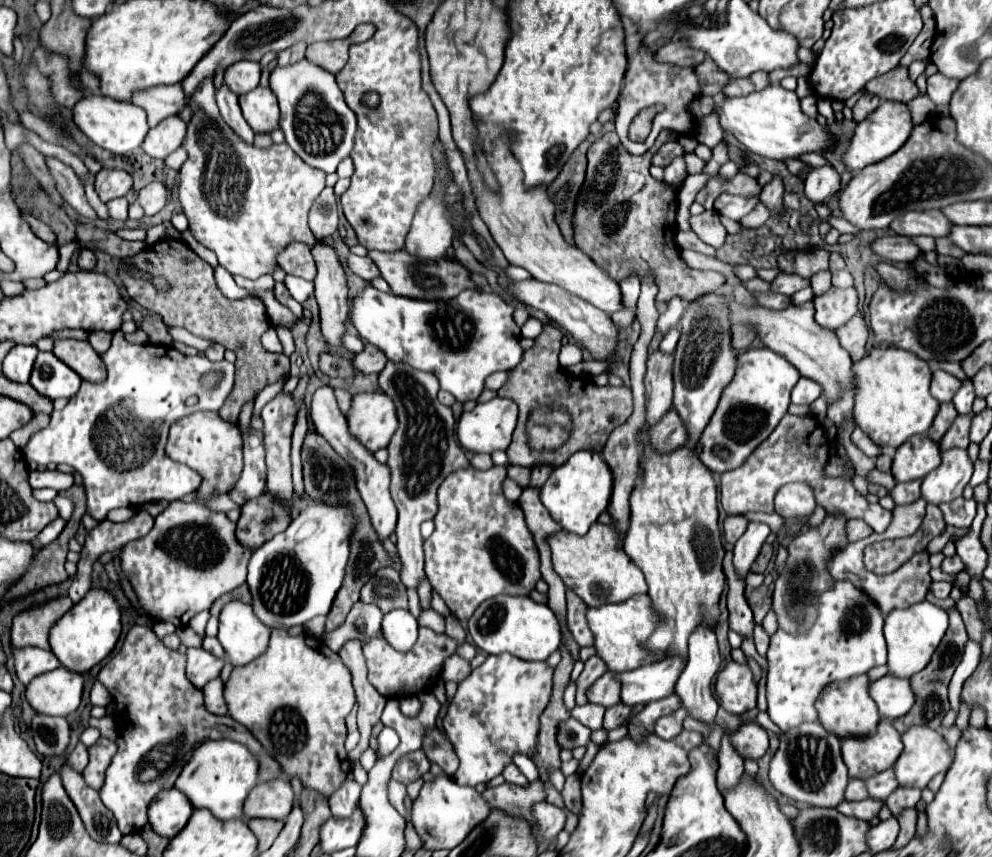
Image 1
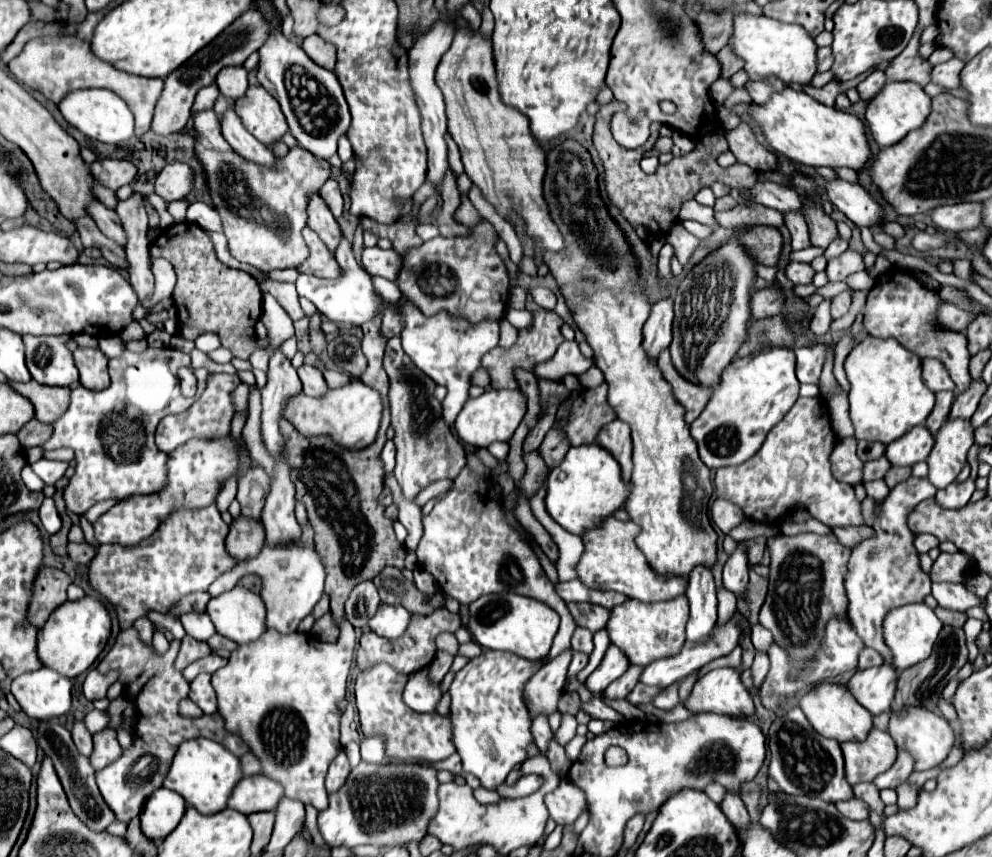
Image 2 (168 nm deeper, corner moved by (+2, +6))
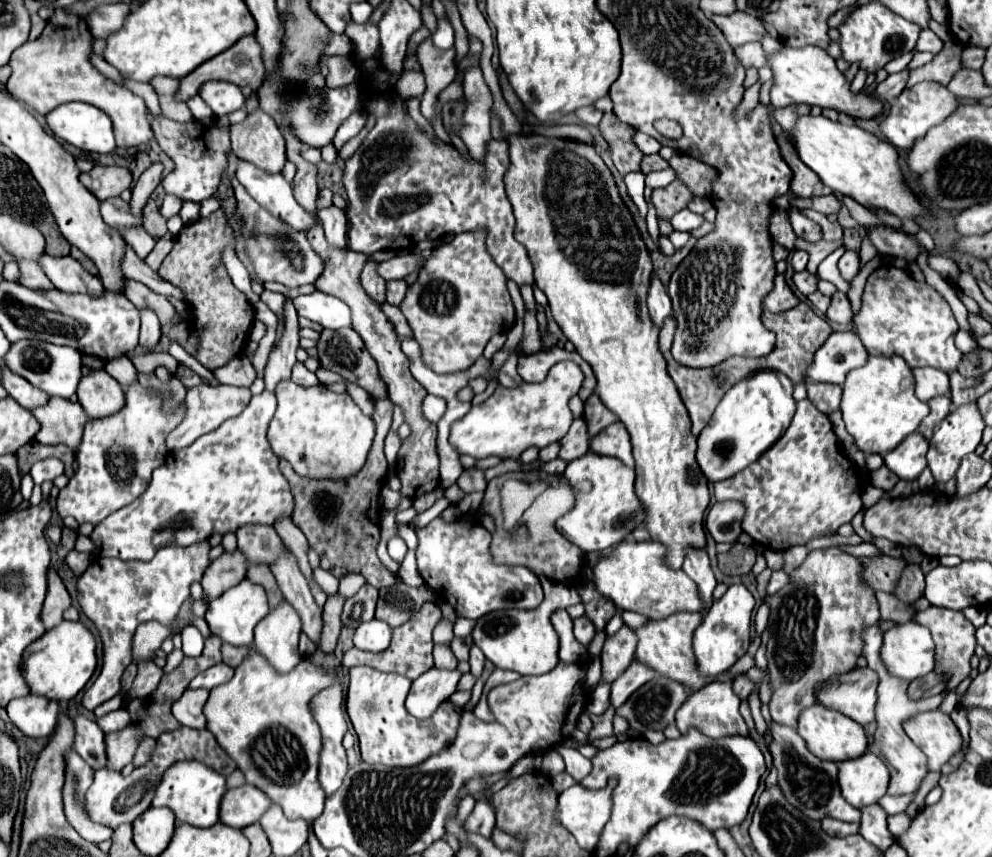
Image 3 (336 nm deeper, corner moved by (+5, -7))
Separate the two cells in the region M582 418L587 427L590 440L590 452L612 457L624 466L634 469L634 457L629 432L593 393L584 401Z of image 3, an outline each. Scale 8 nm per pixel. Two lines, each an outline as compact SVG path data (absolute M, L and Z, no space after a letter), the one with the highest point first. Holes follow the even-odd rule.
M595 393L591 394L587 401L584 401L582 418L587 427L587 434L591 439L601 433L603 429L618 421L616 415L603 405L601 398Z
M619 420L590 440L590 452L615 458L630 469L635 467L629 432Z

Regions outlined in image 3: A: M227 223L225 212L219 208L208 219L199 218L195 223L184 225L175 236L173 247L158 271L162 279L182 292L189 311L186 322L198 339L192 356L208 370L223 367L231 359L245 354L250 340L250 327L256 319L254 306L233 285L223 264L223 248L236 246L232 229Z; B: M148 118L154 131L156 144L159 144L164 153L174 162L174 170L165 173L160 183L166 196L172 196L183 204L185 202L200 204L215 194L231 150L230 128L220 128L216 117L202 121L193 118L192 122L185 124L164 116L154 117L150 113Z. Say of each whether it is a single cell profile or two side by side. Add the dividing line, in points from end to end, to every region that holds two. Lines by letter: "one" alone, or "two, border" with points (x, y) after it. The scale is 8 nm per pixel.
A: one
B: one

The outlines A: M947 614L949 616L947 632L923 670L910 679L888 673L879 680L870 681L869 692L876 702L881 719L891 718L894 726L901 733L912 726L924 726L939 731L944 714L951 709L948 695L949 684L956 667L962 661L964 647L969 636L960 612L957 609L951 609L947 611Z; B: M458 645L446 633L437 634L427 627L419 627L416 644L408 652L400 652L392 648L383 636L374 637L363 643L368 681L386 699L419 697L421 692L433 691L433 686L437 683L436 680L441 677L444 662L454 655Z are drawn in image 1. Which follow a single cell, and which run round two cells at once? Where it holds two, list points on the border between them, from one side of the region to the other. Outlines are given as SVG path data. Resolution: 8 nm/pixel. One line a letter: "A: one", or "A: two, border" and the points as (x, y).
A: two, border (909, 679), (914, 702), (911, 708), (894, 722)
B: one

